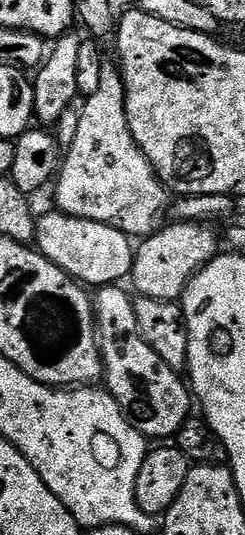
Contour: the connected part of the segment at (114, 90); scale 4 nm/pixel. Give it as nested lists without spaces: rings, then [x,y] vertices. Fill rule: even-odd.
[[[115,60],[102,63],[102,80],[94,95],[83,98],[74,143],[63,150],[56,185],[55,208],[61,213],[113,225],[133,239],[151,237],[161,228],[160,216],[168,205],[169,190],[152,169],[146,155],[138,147],[126,119],[124,75]]]

